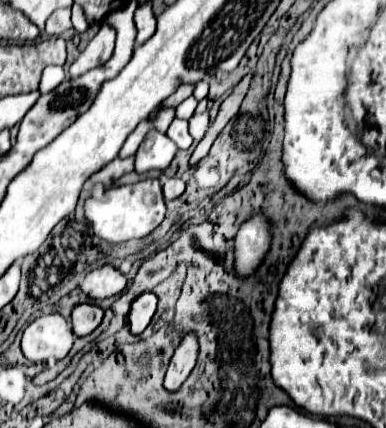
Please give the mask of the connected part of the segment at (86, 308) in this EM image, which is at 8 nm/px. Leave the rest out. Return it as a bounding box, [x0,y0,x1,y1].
[71,304,103,336]

